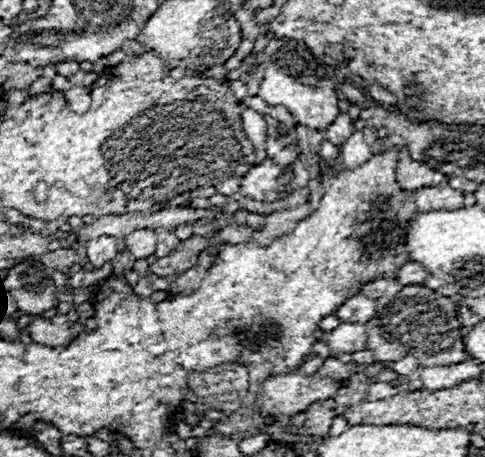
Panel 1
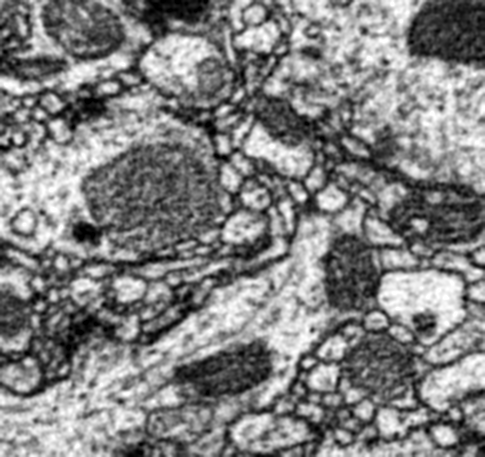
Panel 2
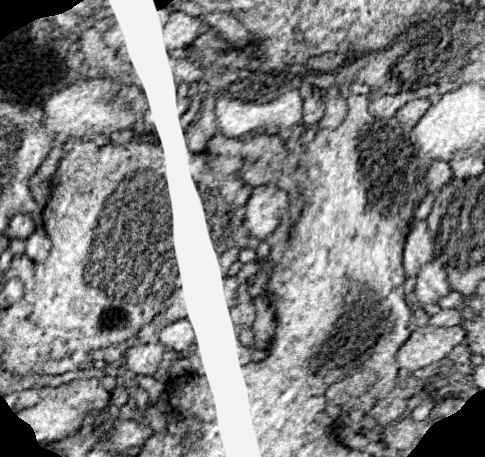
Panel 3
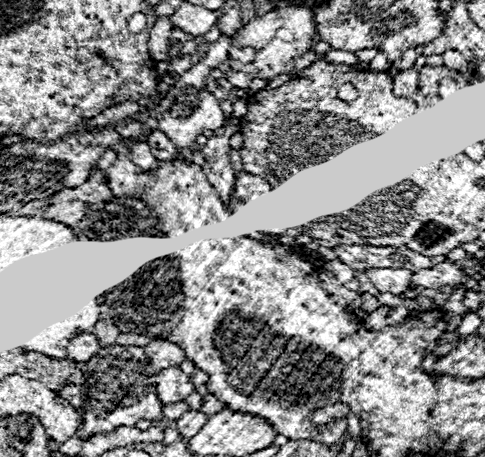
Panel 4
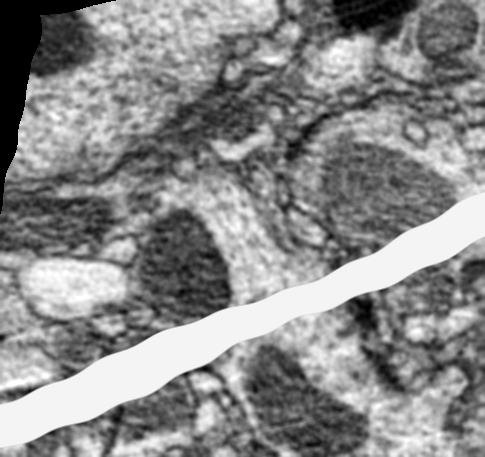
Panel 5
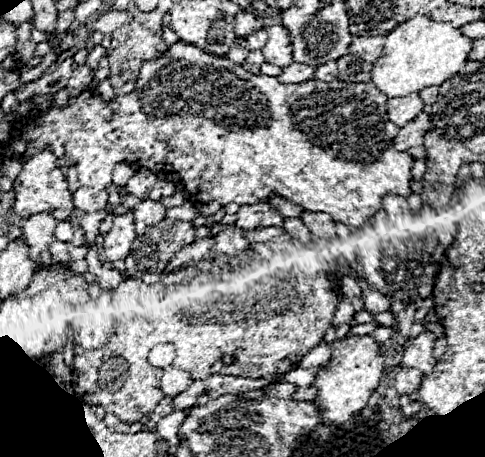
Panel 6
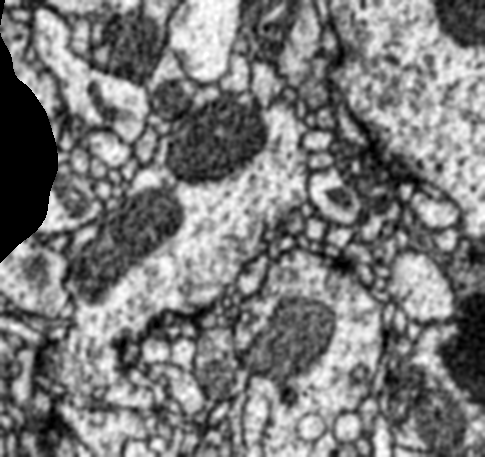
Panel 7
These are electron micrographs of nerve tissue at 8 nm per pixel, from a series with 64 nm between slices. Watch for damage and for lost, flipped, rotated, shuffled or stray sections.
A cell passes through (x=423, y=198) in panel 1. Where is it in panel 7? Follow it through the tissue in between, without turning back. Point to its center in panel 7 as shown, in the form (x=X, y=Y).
(x=237, y=81)

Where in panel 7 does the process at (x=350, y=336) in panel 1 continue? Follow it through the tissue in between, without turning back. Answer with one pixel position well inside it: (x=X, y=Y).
(x=114, y=154)

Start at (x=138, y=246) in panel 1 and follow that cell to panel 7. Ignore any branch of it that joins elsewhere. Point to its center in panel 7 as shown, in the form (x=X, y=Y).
(x=182, y=350)

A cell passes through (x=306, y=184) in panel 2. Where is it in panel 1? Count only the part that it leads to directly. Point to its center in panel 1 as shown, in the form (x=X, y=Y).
(x=337, y=134)

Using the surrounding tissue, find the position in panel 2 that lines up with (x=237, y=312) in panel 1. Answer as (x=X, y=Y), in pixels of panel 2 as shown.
(x=219, y=350)

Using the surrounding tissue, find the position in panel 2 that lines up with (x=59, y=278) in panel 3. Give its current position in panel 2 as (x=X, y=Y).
(x=63, y=163)

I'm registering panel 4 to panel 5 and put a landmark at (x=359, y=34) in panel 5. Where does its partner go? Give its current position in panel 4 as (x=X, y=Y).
(x=285, y=6)

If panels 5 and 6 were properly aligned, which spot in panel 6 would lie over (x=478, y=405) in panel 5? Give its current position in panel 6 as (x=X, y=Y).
(x=55, y=195)

